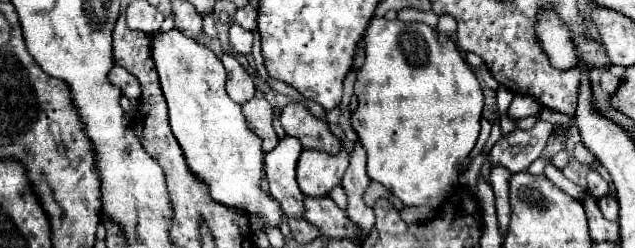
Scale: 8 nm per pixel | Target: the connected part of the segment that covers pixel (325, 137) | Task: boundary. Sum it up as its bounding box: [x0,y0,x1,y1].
[281,102,341,154]

